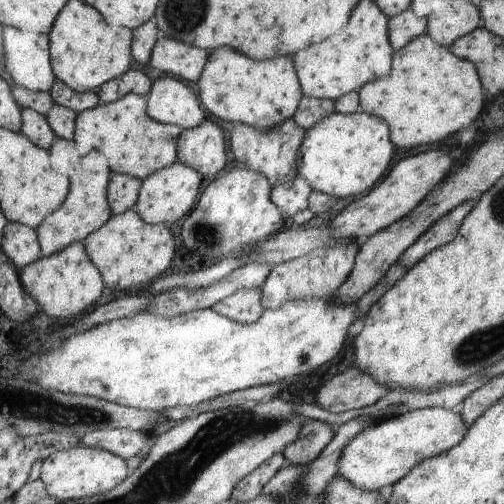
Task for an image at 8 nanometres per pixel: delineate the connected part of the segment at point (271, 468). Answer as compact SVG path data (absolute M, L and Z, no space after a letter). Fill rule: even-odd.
M282 453L275 454L268 461L264 461L258 469L244 477L232 489L231 498L234 502L243 503L252 500L262 493L263 486L281 469L290 464Z

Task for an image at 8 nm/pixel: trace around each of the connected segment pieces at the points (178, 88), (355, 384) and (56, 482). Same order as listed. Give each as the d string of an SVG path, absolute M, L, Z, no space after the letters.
M161 77L147 92L147 114L158 122L191 129L202 125L206 118L198 97L175 77Z
M342 373L326 381L316 391L315 404L328 412L346 412L372 406L389 392L390 388L379 385L370 375L359 373L345 378Z
M72 447L46 457L41 468L42 482L50 496L60 500L83 499L99 495L116 488L120 482L130 477L126 459L111 451L92 447Z

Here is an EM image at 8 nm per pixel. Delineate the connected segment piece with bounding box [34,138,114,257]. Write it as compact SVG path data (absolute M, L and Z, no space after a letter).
M56 138L48 152L54 169L67 175L70 179L71 190L66 202L48 214L42 224L34 228L38 234L44 257L59 253L74 243L82 242L114 216L107 198L107 186L110 184L113 172L105 154L92 149L86 156L80 156L76 141L63 138Z

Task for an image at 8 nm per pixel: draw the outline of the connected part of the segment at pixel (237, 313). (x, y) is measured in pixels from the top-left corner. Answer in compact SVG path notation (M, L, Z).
M261 287L241 288L234 294L220 299L214 306L211 306L211 309L236 322L253 323L266 312L262 300Z

